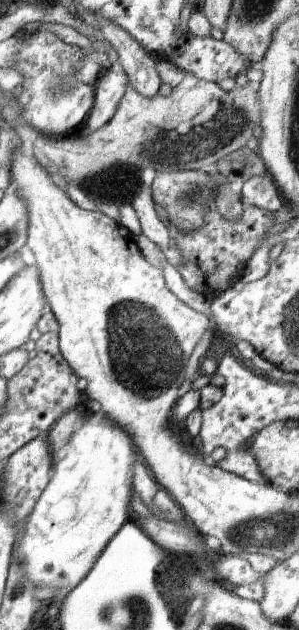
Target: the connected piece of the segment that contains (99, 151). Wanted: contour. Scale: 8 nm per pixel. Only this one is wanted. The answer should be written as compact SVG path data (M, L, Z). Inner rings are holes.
M188 71L183 73L184 81L168 97L140 95L129 81L114 115L100 129L84 137L62 141L66 149L74 149L70 155L66 155L70 163L56 167L48 163L48 155L44 153L36 153L37 162L64 191L68 183L80 186L84 179L126 163L136 163L138 169L154 166L203 170L214 167L218 160L237 148L245 147L256 131L260 131L260 93L256 95L252 83L240 86L238 93L226 93L216 83L206 83L196 78Z

